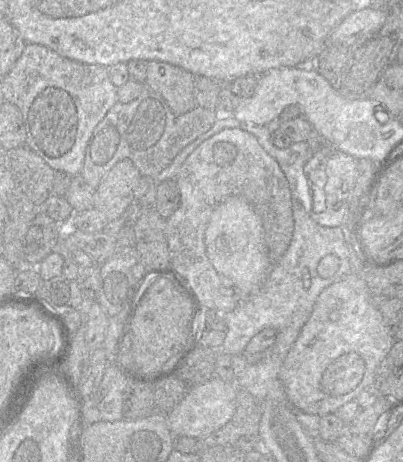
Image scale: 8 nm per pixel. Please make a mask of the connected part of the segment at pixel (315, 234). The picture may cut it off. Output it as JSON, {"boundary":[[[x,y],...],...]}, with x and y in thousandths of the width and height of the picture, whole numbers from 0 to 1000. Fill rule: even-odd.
{"boundary":[[[541,240],[541,258],[526,277],[467,312],[419,359],[382,383],[385,398],[397,398],[414,387],[434,387],[457,348],[489,318],[553,279],[566,277],[596,277],[630,292],[650,320],[692,355],[722,413],[730,504],[712,543],[690,567],[677,571],[650,619],[615,643],[605,643],[581,671],[548,680],[563,706],[563,721],[546,762],[558,762],[571,771],[598,766],[605,762],[615,740],[638,721],[660,710],[682,712],[687,716],[685,738],[670,753],[658,758],[658,773],[648,781],[658,786],[658,801],[682,799],[682,825],[692,827],[702,838],[690,818],[690,807],[712,764],[769,688],[799,630],[839,610],[849,600],[871,593],[871,545],[856,522],[854,496],[849,491],[792,487],[769,470],[754,448],[754,416],[764,420],[764,431],[777,437],[764,390],[754,379],[754,359],[774,335],[764,310],[725,307],[715,320],[690,320],[675,307],[675,275],[665,271],[596,264],[578,247],[548,247]],[[811,552],[841,556],[844,578],[824,600],[799,602],[789,593],[789,574]]]}

